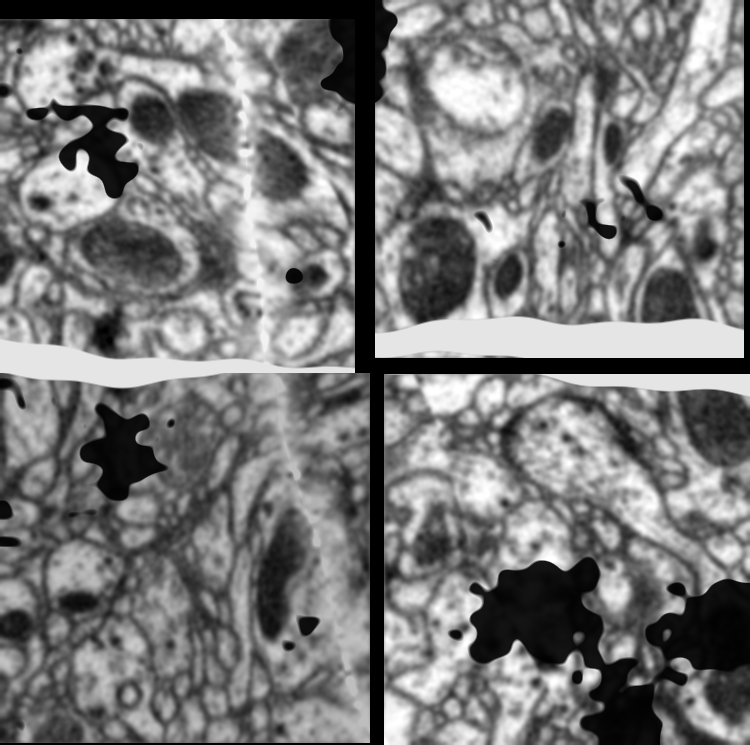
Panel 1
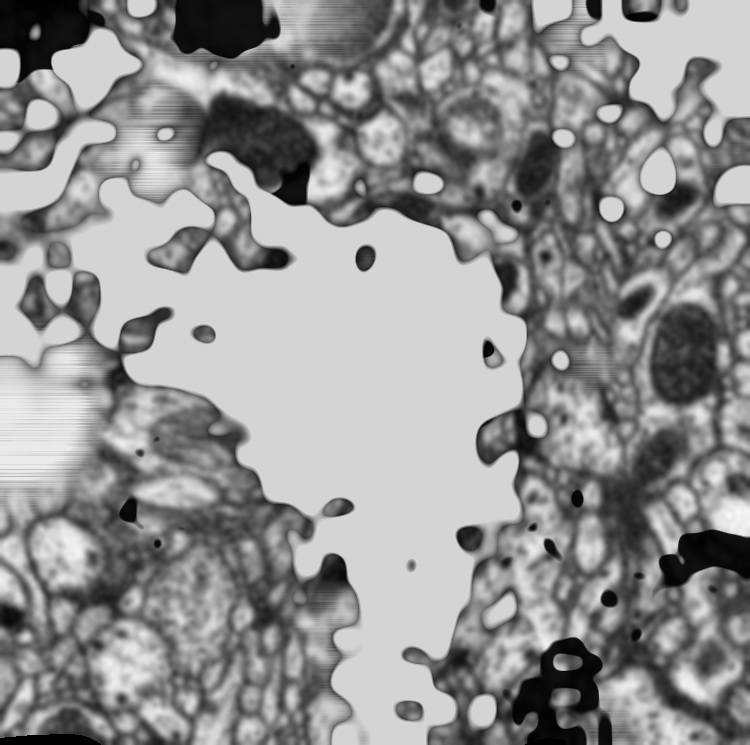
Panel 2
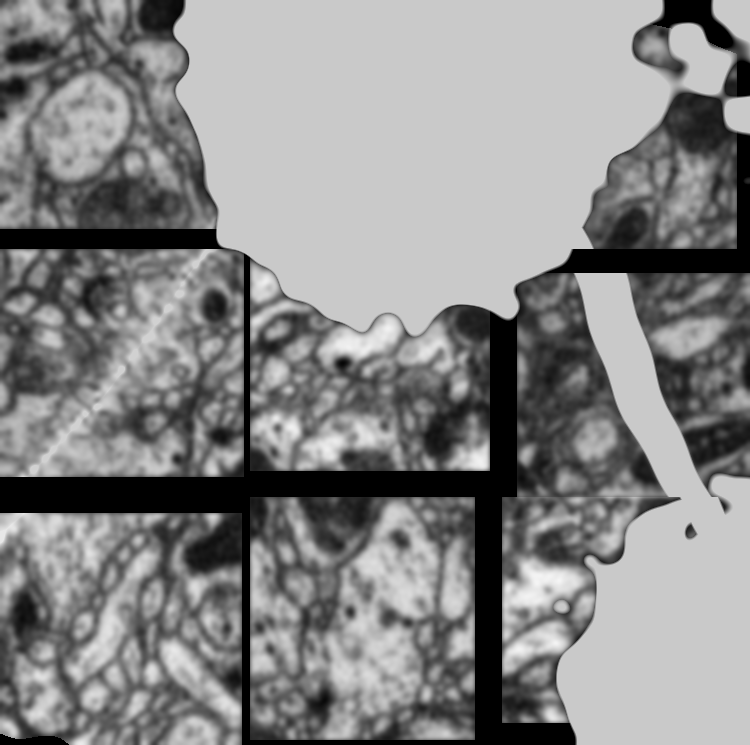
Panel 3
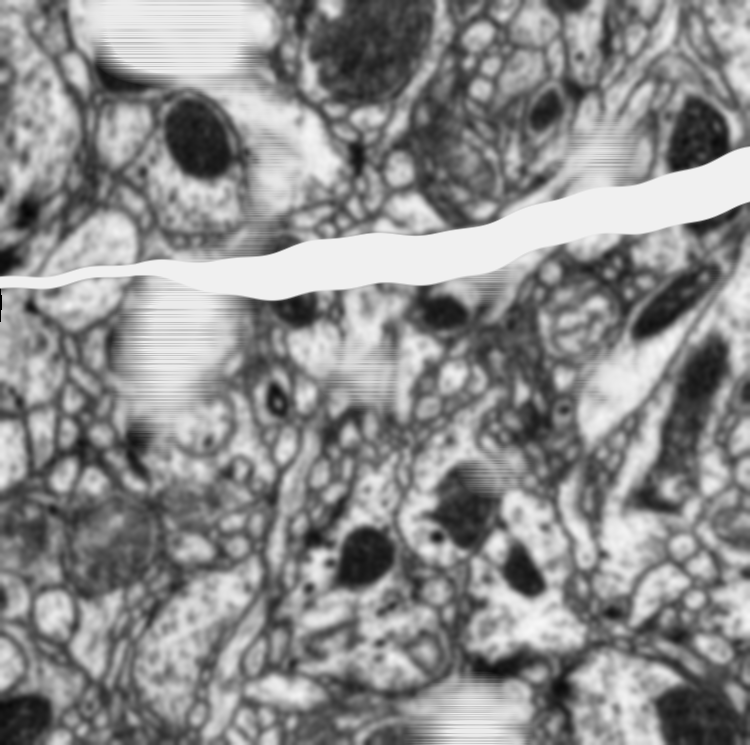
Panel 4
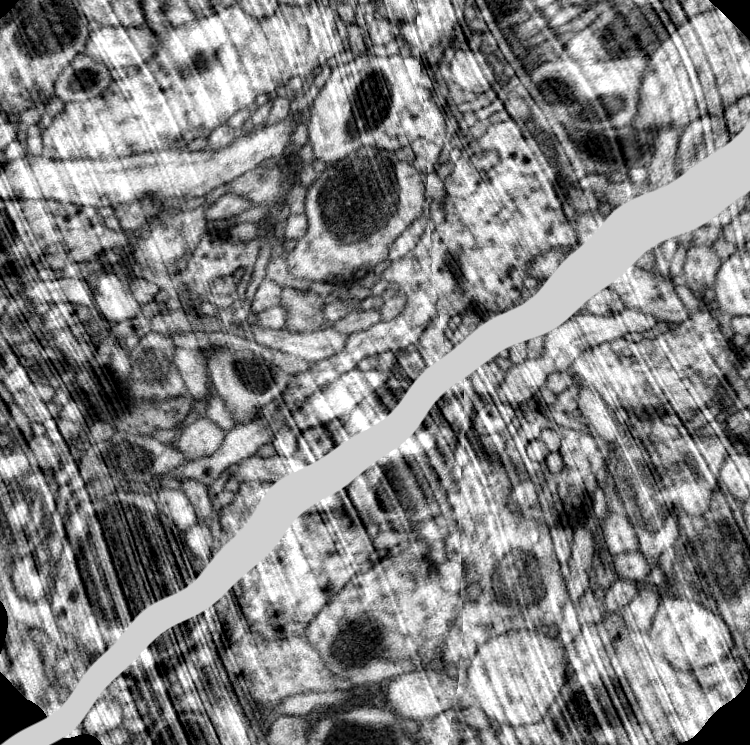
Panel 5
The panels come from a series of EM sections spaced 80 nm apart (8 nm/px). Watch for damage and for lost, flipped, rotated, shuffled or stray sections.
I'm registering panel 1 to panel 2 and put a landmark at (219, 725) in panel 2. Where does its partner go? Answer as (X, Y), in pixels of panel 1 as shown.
(193, 731)

